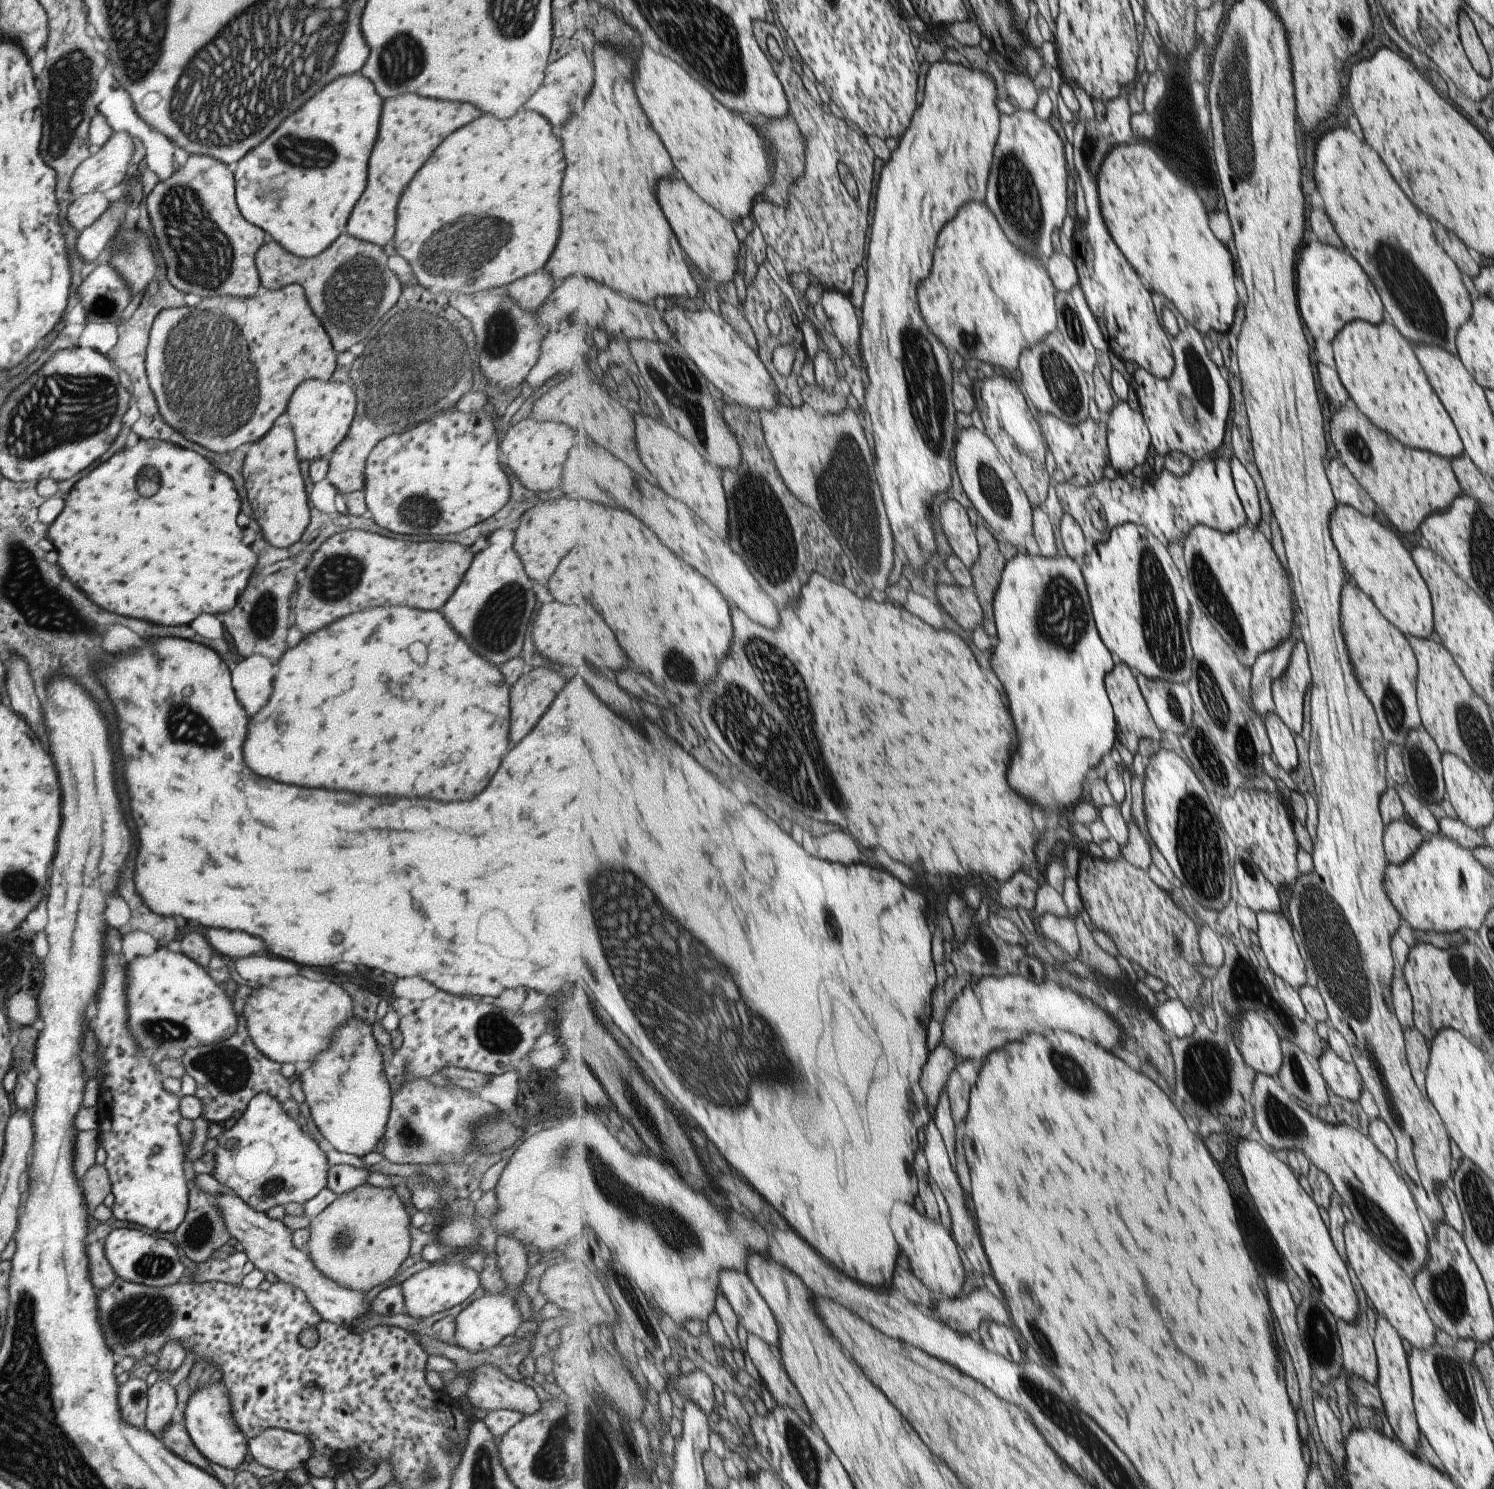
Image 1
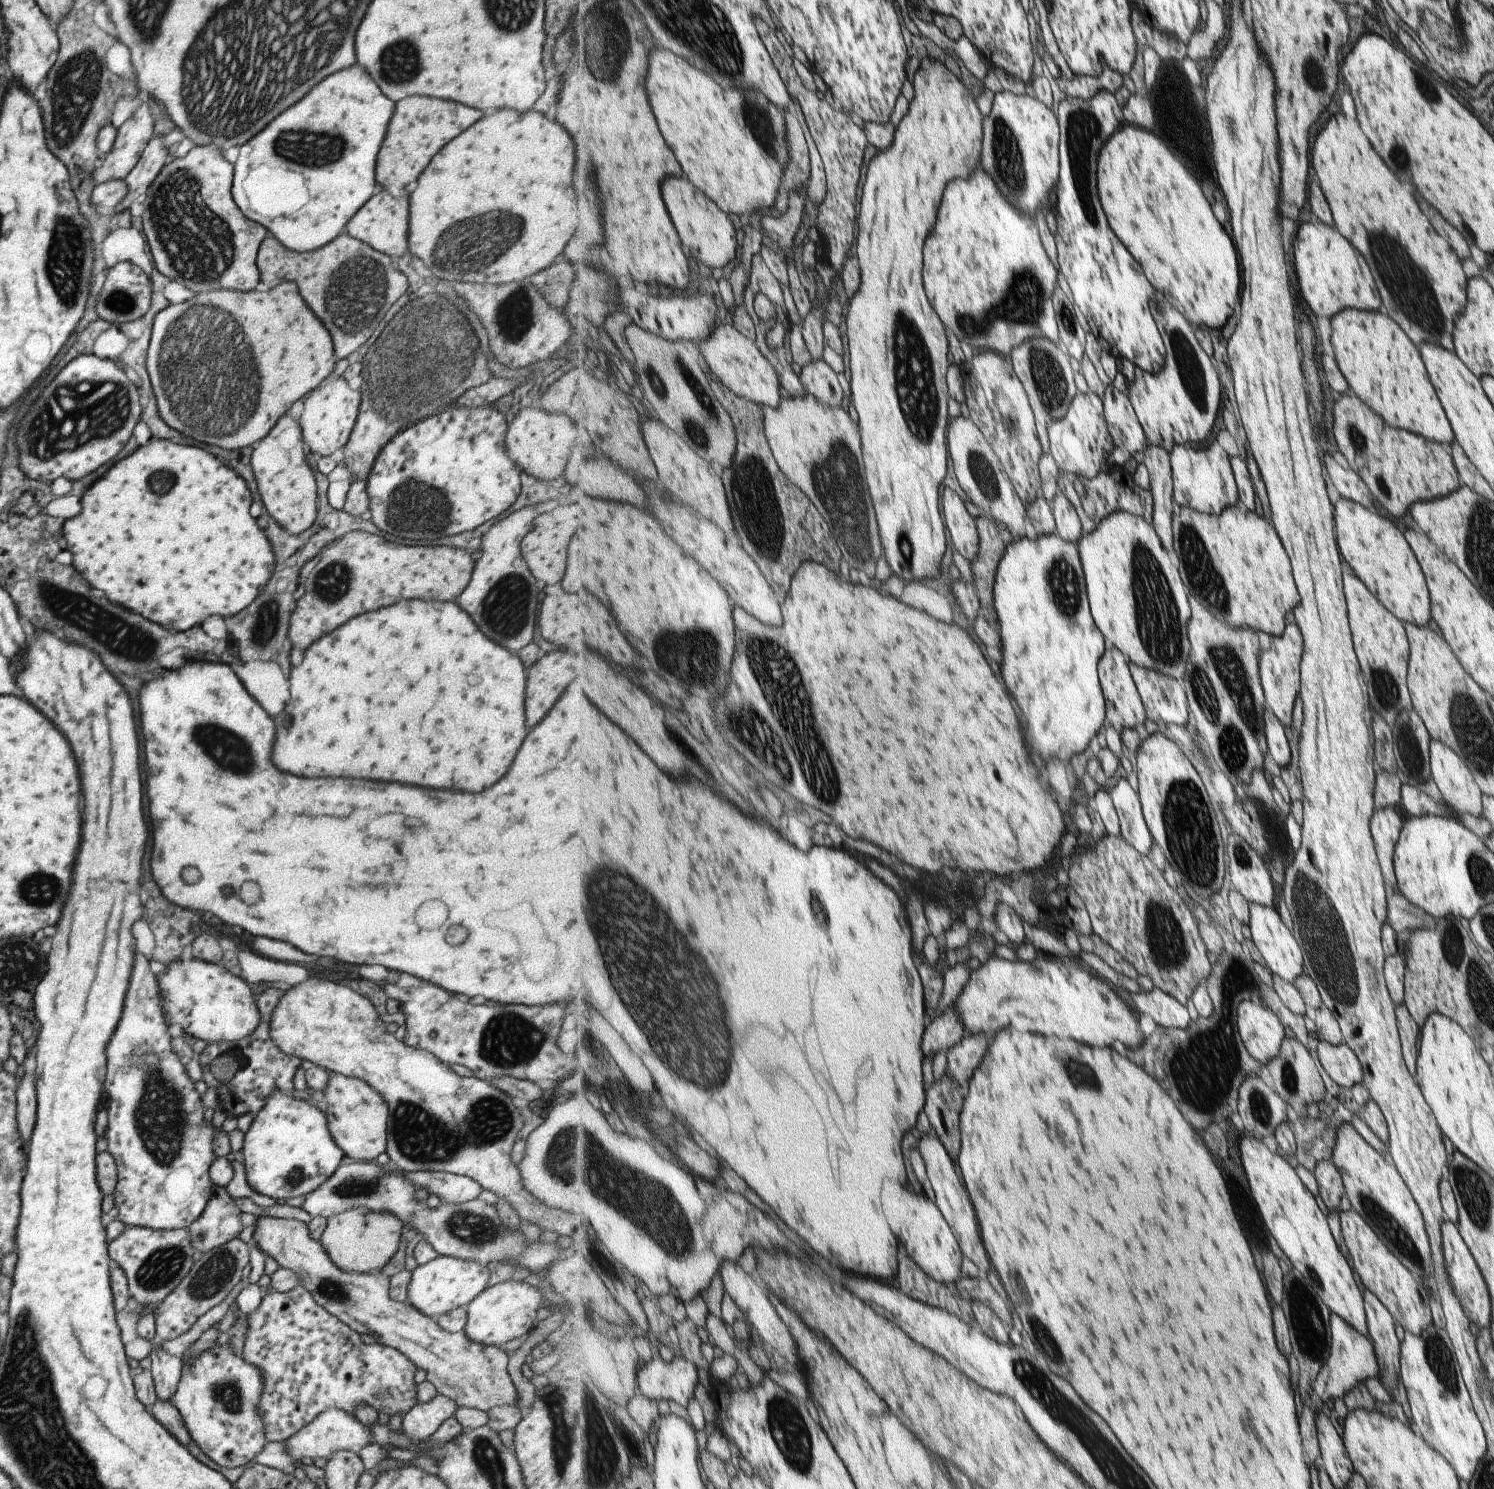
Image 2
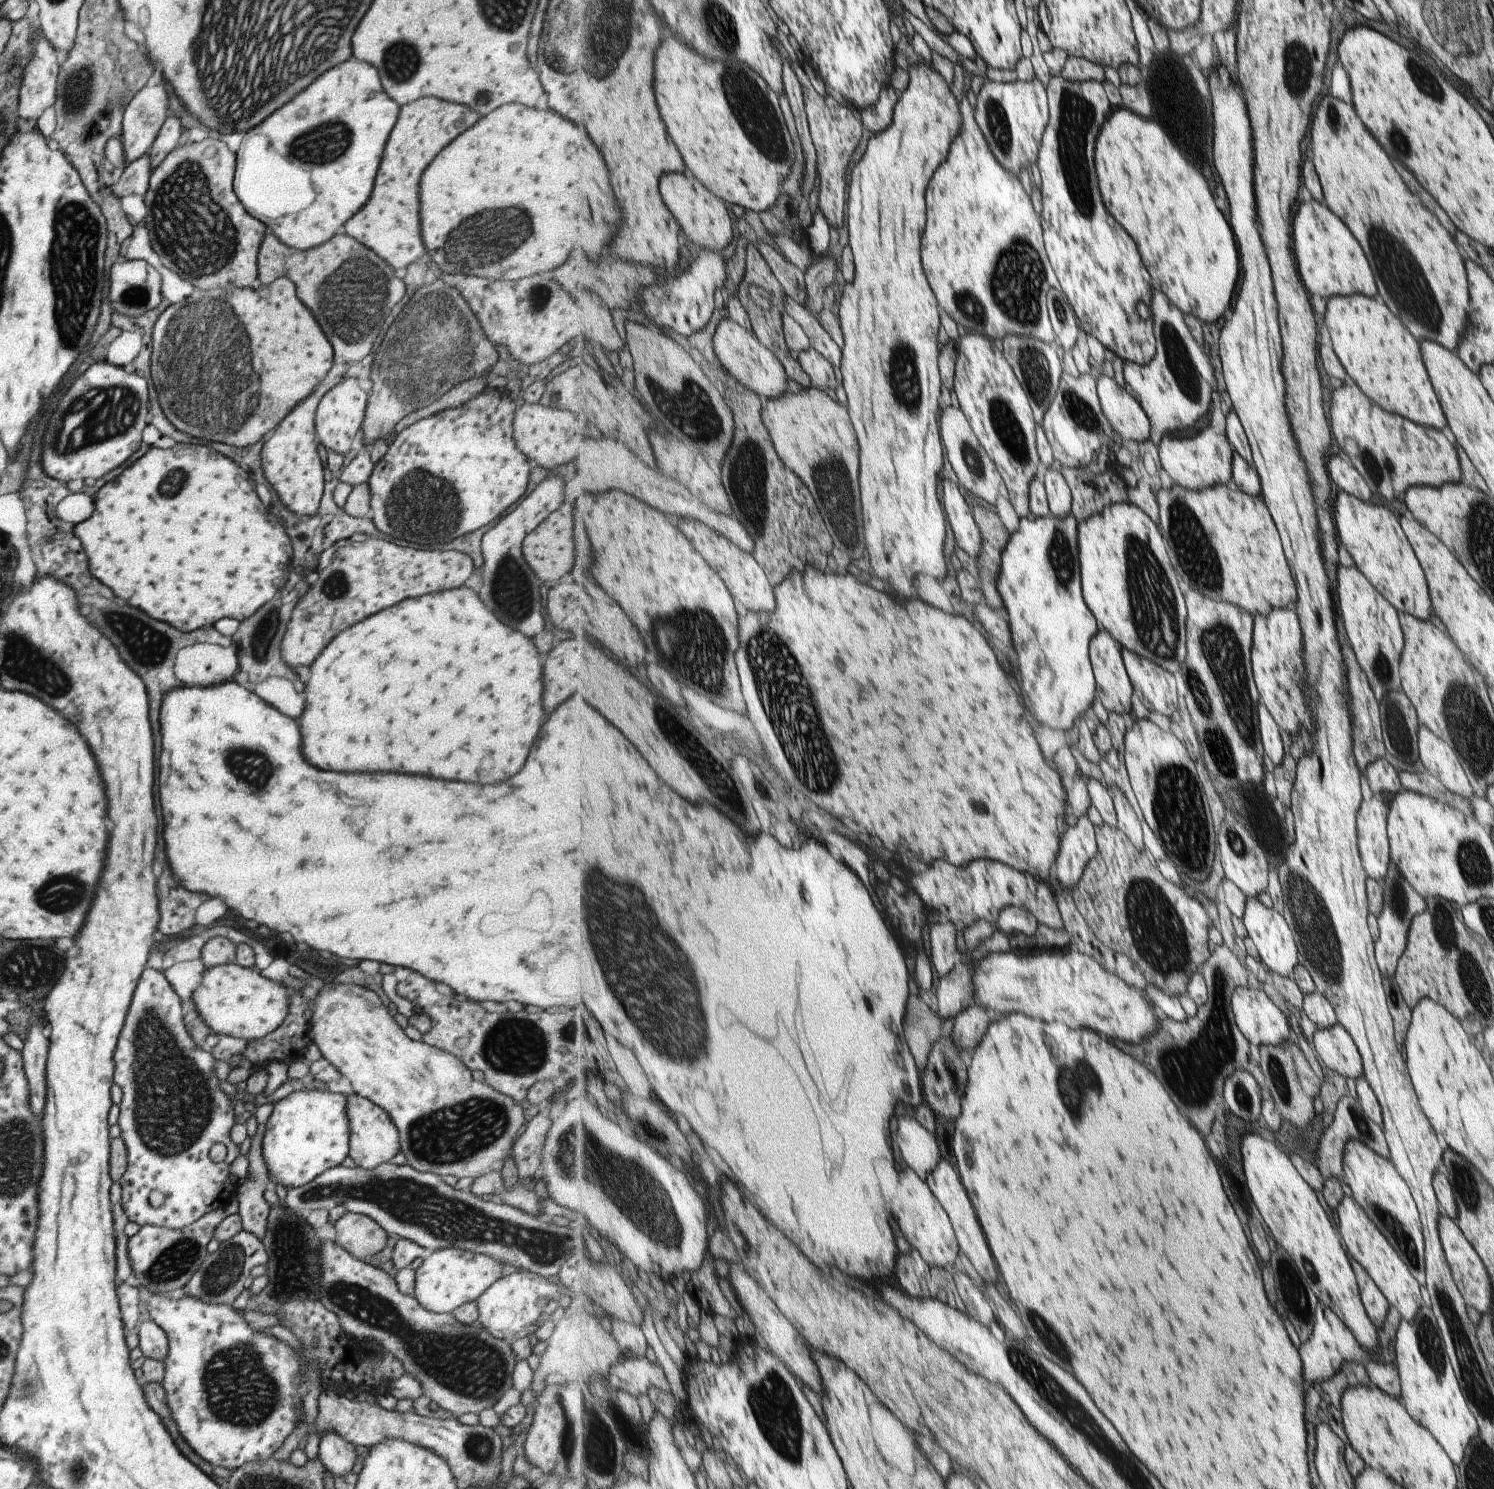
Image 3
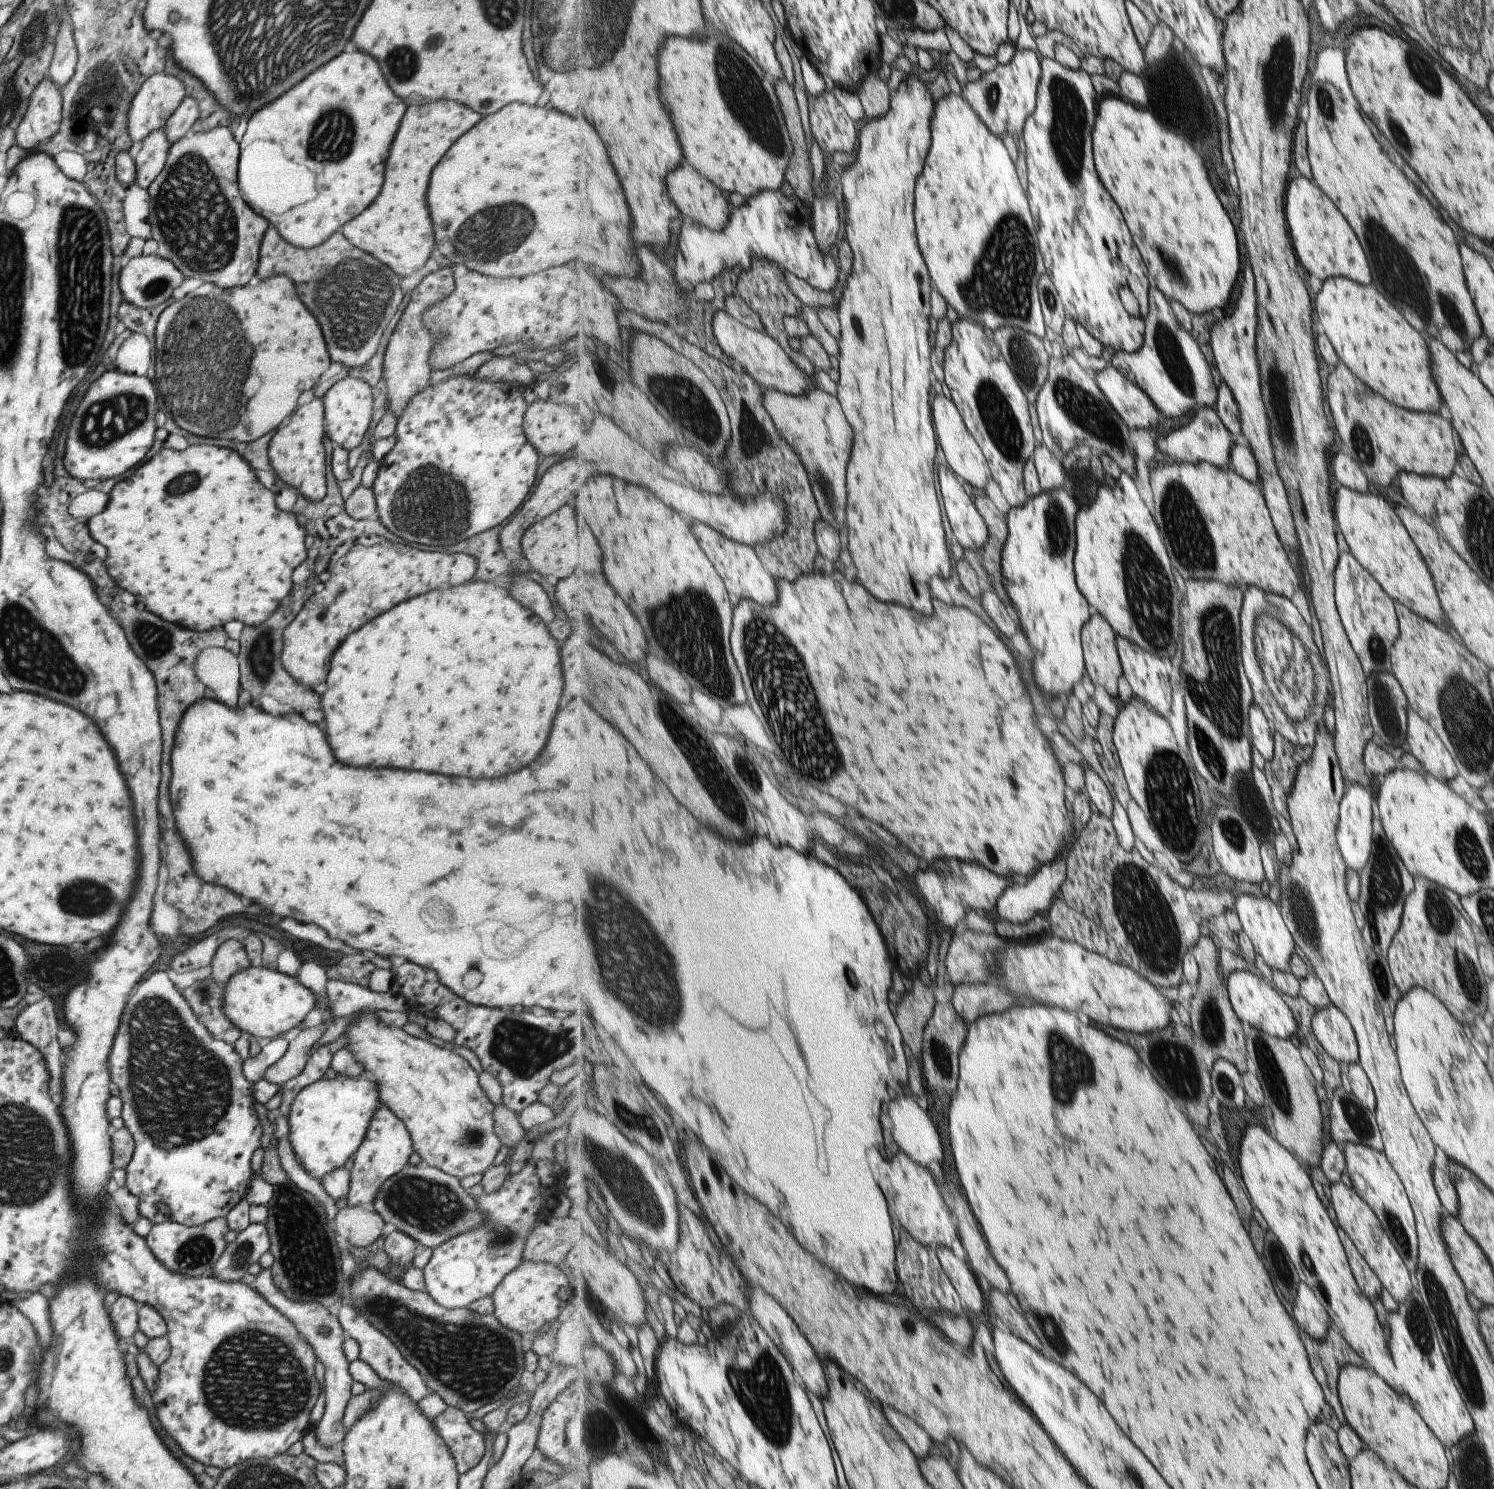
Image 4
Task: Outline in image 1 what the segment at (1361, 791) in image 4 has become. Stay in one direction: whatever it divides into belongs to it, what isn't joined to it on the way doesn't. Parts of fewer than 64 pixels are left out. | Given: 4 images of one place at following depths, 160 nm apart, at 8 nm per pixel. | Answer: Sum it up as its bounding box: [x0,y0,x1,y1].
[1382,820,1430,864]

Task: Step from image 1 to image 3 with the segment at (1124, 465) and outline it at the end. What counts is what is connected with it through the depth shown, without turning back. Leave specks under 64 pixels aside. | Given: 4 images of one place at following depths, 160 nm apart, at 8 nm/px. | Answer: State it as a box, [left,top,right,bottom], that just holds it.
[1098,378,1151,443]

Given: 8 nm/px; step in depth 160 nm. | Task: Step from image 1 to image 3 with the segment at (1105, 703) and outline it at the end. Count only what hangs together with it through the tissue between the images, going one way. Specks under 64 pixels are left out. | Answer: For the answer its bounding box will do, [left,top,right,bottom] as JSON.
[998,516,1101,731]

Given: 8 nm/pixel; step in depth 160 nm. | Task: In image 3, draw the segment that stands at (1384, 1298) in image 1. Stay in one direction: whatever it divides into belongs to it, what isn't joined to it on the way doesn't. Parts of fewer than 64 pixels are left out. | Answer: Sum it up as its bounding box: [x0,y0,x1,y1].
[1334,1196,1423,1321]

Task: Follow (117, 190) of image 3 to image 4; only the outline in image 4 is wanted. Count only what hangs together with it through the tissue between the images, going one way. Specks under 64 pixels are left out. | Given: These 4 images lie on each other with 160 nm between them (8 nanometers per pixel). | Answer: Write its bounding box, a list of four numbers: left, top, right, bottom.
[133,130,170,189]

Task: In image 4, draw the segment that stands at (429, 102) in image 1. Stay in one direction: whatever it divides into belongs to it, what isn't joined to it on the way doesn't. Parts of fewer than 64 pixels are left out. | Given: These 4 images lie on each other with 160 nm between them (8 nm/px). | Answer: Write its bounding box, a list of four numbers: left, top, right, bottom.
[340,100,479,277]

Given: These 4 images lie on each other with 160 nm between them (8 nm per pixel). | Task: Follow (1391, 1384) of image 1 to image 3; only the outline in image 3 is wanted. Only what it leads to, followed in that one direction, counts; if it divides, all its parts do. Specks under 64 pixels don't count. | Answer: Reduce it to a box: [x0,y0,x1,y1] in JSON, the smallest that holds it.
[1350,1259,1388,1330]

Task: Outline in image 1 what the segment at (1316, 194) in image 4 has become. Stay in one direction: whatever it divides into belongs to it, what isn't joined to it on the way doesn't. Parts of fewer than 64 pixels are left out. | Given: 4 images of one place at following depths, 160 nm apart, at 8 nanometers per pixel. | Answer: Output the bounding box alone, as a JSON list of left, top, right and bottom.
[1295,241,1383,343]

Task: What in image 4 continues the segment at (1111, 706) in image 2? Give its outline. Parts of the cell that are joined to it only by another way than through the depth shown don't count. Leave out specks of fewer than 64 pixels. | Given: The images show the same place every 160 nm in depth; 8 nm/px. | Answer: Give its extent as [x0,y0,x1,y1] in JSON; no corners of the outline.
[1082,607,1124,696]

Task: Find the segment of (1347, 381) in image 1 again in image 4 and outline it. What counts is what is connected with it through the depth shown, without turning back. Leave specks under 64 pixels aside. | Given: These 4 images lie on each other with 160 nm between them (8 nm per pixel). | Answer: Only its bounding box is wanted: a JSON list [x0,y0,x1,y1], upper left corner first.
[1315,276,1439,412]

